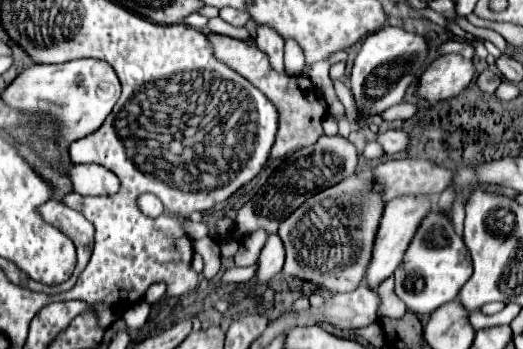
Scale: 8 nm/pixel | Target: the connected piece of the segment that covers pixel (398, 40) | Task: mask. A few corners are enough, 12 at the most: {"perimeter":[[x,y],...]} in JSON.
{"perimeter":[[382,27],[350,75],[364,117],[404,99],[428,37]]}

